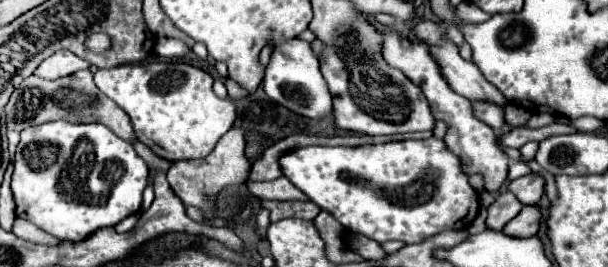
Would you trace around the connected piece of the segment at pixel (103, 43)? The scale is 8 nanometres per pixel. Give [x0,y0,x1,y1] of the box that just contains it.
[86,33,110,53]

